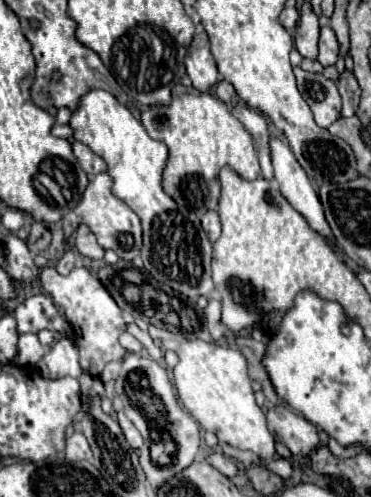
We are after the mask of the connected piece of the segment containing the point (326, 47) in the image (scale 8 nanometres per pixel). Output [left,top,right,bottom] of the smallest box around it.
[319,26,337,66]

